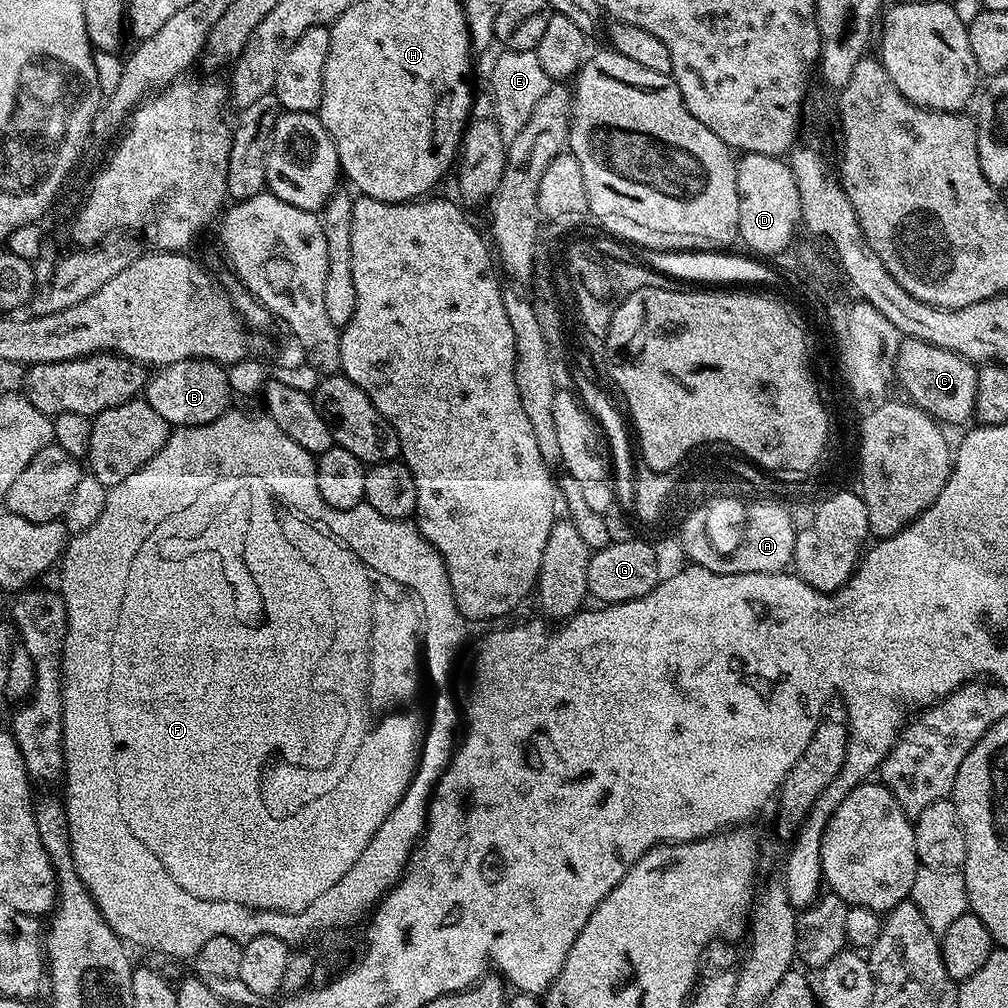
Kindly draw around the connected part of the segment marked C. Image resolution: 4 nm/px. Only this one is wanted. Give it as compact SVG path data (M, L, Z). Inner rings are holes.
M904 338L901 339L896 354L894 376L898 382L900 379L900 384L904 387L903 395L941 425L967 425L974 416L974 398L978 390L976 369L977 365L956 352L930 346L921 340Z

